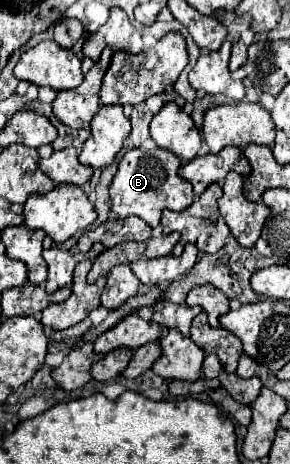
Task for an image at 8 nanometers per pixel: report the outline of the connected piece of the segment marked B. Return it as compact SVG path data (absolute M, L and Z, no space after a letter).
M133 148L123 154L117 174L113 176L113 182L109 186L111 196L111 210L117 214L117 218L127 216L139 216L149 226L157 226L161 220L163 210L185 210L193 202L193 186L179 178L177 170L181 166L181 160L163 148Z

